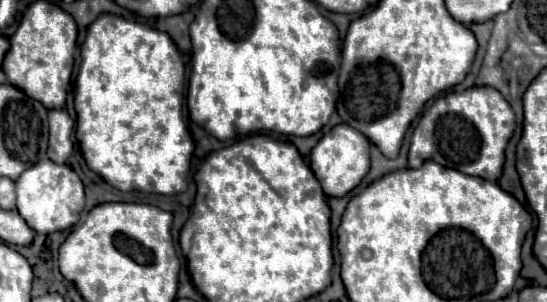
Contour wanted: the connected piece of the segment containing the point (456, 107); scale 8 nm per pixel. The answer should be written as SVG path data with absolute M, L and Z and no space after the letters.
M470 87L462 93L446 93L438 97L432 107L420 117L418 127L412 135L410 141L410 151L408 151L408 167L420 167L422 161L436 161L444 167L456 169L466 175L482 177L488 181L496 181L502 173L504 165L504 149L508 145L508 139L514 133L514 111L506 103L506 99L496 91L494 87Z

